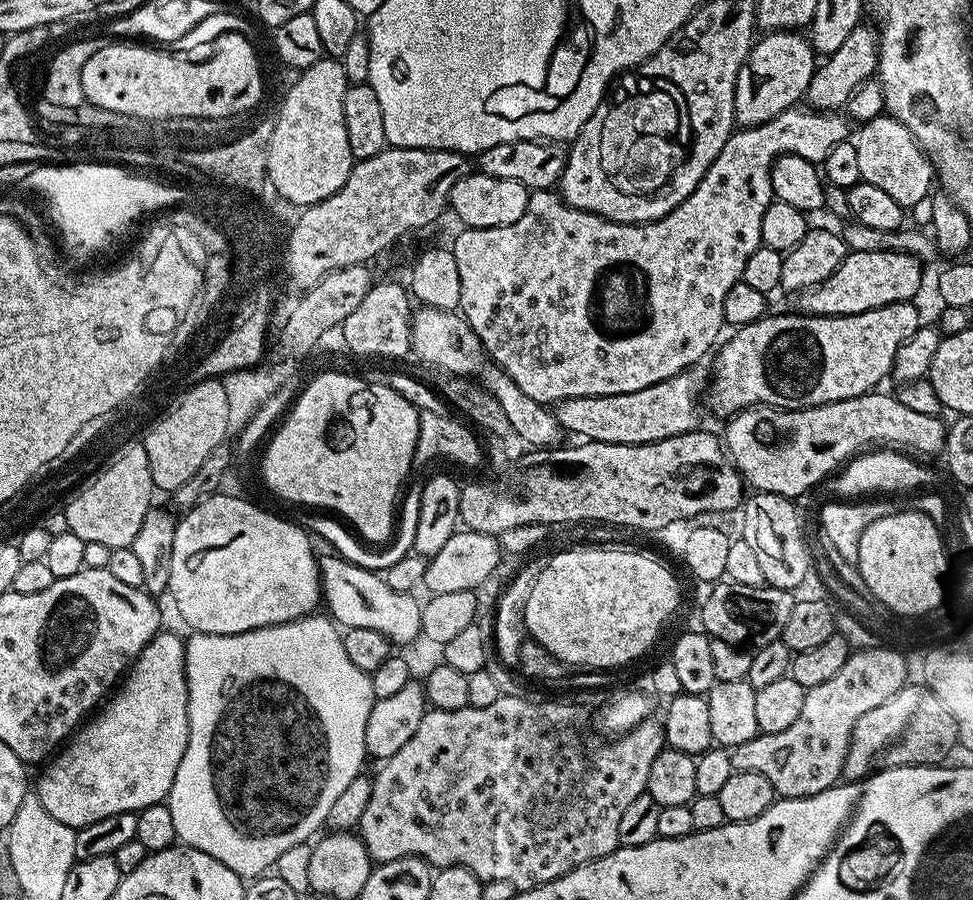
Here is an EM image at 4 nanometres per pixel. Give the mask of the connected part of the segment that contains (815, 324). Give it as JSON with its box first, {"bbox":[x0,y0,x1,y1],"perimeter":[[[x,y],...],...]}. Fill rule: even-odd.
{"bbox":[706,300,922,418],"perimeter":[[[903,300],[890,306],[866,310],[862,314],[846,314],[845,316],[805,316],[796,310],[791,310],[792,312],[786,313],[785,316],[765,314],[760,320],[755,320],[746,326],[735,329],[731,333],[733,336],[728,341],[725,339],[719,345],[718,351],[715,353],[715,356],[717,355],[716,365],[712,368],[712,376],[710,372],[710,383],[706,388],[707,407],[709,404],[712,407],[713,414],[716,416],[731,418],[744,408],[754,408],[757,406],[767,406],[769,408],[809,408],[810,406],[818,406],[819,404],[829,404],[830,402],[838,402],[846,398],[854,398],[855,396],[861,396],[867,392],[879,389],[883,385],[880,383],[884,379],[886,381],[889,379],[892,367],[896,361],[896,355],[898,354],[898,346],[902,346],[904,339],[907,336],[915,334],[922,326],[920,312],[914,305],[915,303]]]}

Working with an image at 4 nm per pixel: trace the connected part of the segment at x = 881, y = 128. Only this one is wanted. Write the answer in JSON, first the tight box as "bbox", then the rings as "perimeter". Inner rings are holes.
{"bbox":[854,114,934,210],"perimeter":[[[887,114],[863,121],[861,128],[864,129],[854,136],[861,180],[870,182],[870,186],[880,187],[906,210],[912,210],[915,204],[922,203],[924,199],[925,203],[933,191],[932,184],[934,188],[934,169],[931,159],[924,155],[910,130]]]}

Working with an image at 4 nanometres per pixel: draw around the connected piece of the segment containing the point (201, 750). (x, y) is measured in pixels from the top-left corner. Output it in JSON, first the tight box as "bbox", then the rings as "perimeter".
{"bbox":[166,614,377,877],"perimeter":[[[324,614],[304,616],[301,620],[291,620],[269,628],[255,628],[233,636],[197,632],[189,637],[184,645],[184,670],[188,683],[188,741],[186,754],[182,754],[178,774],[174,774],[174,786],[166,801],[170,814],[174,814],[174,830],[187,847],[202,850],[210,854],[210,858],[218,858],[222,866],[230,866],[230,870],[237,872],[240,877],[262,876],[271,869],[268,867],[275,860],[282,859],[303,840],[311,841],[321,831],[319,828],[325,827],[330,806],[334,806],[338,794],[342,794],[342,790],[346,790],[346,786],[350,786],[350,782],[361,775],[363,768],[360,767],[366,761],[366,722],[377,701],[372,677],[350,662],[341,629]]]}

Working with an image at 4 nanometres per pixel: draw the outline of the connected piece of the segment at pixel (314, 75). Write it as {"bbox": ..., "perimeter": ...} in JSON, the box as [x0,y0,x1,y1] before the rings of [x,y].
{"bbox":[267,56,356,207],"perimeter":[[[325,56],[312,66],[303,69],[298,80],[287,92],[278,112],[276,122],[269,131],[267,154],[267,181],[273,184],[283,201],[306,207],[324,201],[340,189],[352,173],[356,159],[348,144],[348,134],[343,116],[343,98],[350,87],[345,68],[339,59]]]}

